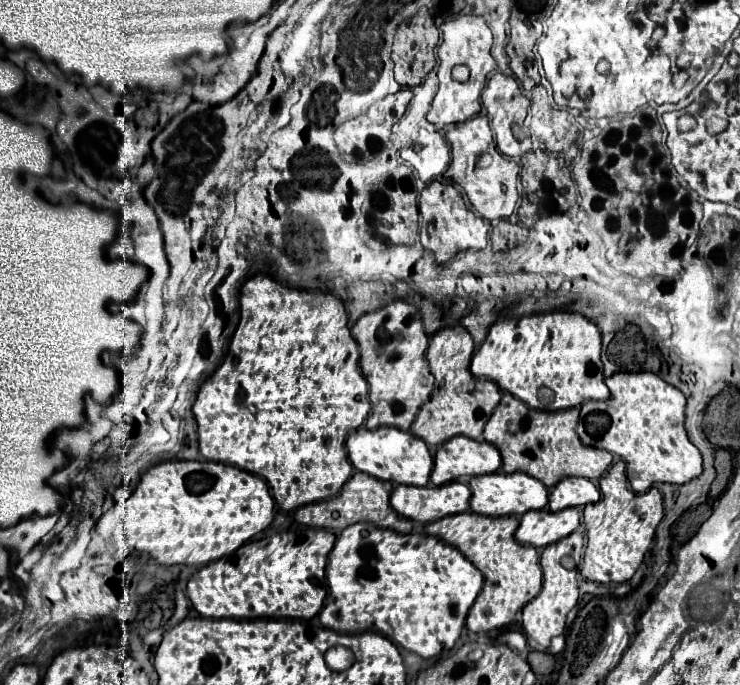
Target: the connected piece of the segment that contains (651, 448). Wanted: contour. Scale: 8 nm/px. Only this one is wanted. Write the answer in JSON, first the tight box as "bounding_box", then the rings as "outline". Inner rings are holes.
{"bounding_box":[578,373,702,493],"outline":[[[616,373],[606,379],[606,385],[612,393],[608,401],[588,401],[580,409],[578,421],[578,435],[584,445],[606,449],[618,455],[626,463],[628,481],[636,493],[648,491],[654,483],[672,483],[684,485],[690,479],[702,473],[702,457],[700,451],[690,443],[684,429],[684,407],[686,397],[674,385],[666,383],[654,373]]]}

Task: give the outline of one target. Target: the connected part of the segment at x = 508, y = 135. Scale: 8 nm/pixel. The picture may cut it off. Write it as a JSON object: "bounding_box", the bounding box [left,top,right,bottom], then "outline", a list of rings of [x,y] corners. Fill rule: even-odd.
{"bounding_box":[482,71,532,159],"outline":[[[498,71],[492,73],[492,77],[486,83],[486,89],[482,91],[482,107],[484,107],[486,117],[490,119],[490,127],[494,131],[498,151],[510,159],[520,159],[522,155],[532,151],[532,139],[530,137],[516,139],[516,135],[514,135],[514,125],[524,127],[528,105],[530,105],[530,101],[524,97],[520,85],[516,83],[516,79],[512,75],[504,75]]]}

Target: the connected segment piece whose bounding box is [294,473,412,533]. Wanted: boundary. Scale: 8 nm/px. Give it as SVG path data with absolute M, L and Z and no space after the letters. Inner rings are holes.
M354 473L346 481L346 485L342 487L338 497L332 497L328 501L320 501L320 503L312 503L312 505L304 505L296 511L294 519L308 527L326 527L326 529L344 529L348 525L368 521L382 529L392 529L396 533L410 533L412 523L400 519L400 515L396 515L396 511L392 511L392 505L390 505L392 489L394 489L392 483L372 479L370 475L364 475L364 473Z

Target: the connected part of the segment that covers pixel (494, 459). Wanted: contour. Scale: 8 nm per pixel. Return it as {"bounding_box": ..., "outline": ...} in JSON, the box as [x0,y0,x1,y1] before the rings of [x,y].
{"bounding_box":[430,435,502,485],"outline":[[[460,435],[440,445],[434,457],[434,469],[430,481],[434,485],[444,485],[458,481],[460,477],[488,475],[496,473],[500,465],[502,465],[500,453],[492,443],[472,441]]]}

